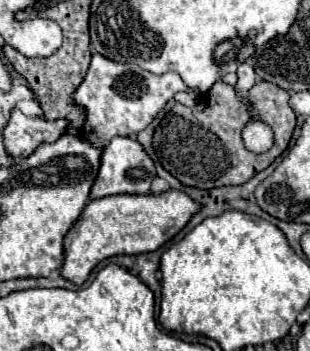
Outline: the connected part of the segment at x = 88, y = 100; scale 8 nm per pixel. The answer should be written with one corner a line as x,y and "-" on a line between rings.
93,53
89,71
83,79
83,83
73,93
73,101
77,105
83,105
87,111
85,125
81,129
81,137
87,139
95,147
105,147
113,137
133,137
139,131
143,131
157,113
165,107
165,103
177,93
177,91
191,91
199,93
183,83
179,73
167,71
163,75
155,75
147,69
141,69
135,63
117,63
101,53

